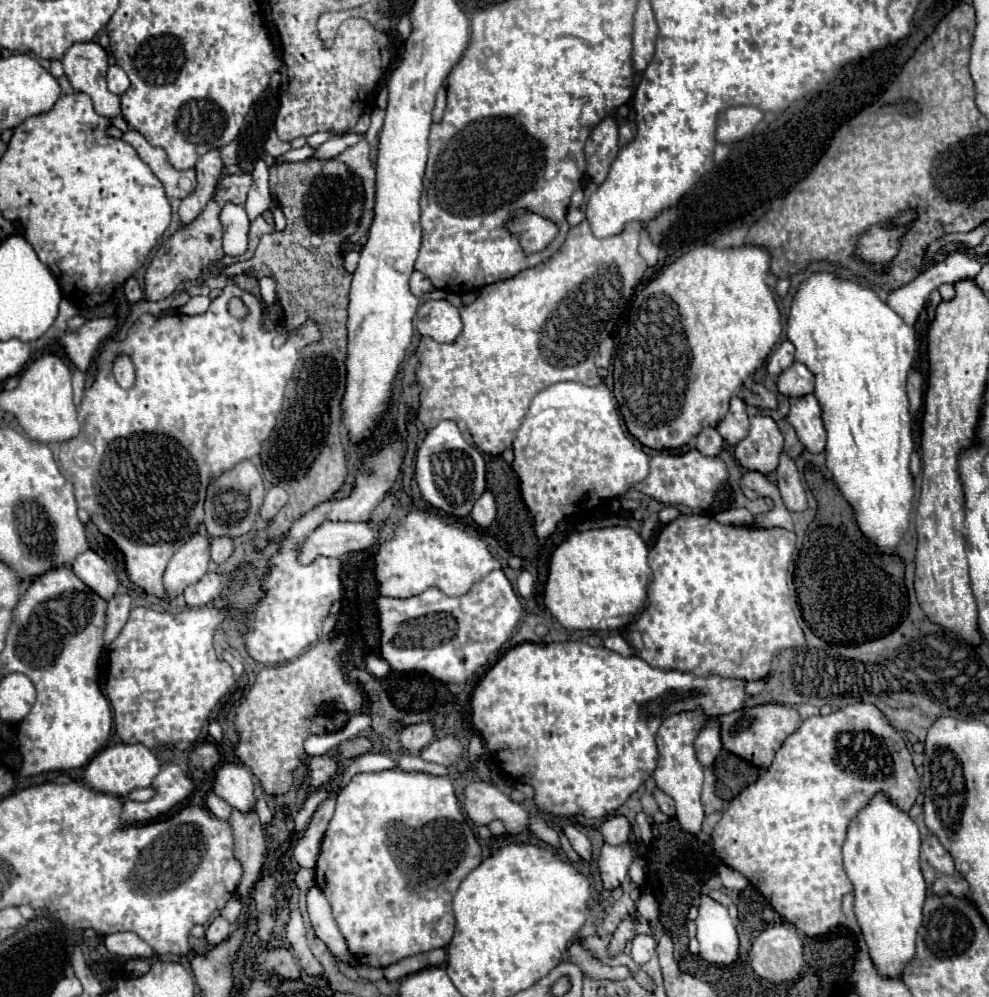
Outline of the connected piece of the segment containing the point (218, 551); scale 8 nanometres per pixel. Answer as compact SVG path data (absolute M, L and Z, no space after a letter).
M214 538L212 540L212 548L210 548L210 554L212 554L212 560L216 564L222 564L228 560L228 556L232 554L234 550L234 540L232 538Z

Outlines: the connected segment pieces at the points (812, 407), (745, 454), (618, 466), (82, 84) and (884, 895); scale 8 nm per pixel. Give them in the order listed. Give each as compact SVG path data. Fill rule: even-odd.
M814 394L796 398L788 414L788 422L796 430L796 436L800 438L804 448L812 454L820 454L826 446L826 434L824 434L824 424L820 414L822 410Z
M754 416L750 418L750 434L736 444L734 456L744 468L770 474L778 466L782 444L784 436L776 420L770 416Z
M558 382L556 386L548 386L540 394L534 396L530 410L516 434L514 440L514 464L524 494L524 502L528 510L532 510L536 522L536 536L548 538L556 524L574 514L580 504L598 504L606 498L616 498L626 494L638 482L648 476L648 454L646 450L628 434L624 420L620 422L620 412L616 406L616 398L606 384L586 386L578 382Z
M82 42L72 46L64 54L62 64L72 88L88 94L92 98L94 110L100 116L110 120L120 116L120 96L108 92L106 88L108 54L98 42Z
M876 794L848 826L844 870L854 884L854 914L878 974L900 978L916 954L916 932L922 924L922 904L926 898L916 822L902 810L896 810L884 794Z

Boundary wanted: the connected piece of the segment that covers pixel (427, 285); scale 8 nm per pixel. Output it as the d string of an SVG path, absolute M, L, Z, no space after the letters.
M412 272L412 276L410 276L410 292L414 296L422 296L428 290L432 290L432 282L422 272Z

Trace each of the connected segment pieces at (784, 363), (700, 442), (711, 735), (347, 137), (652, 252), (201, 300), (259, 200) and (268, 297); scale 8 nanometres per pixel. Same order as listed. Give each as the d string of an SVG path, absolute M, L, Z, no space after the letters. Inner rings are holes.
M784 340L770 356L766 362L766 370L770 374L780 374L786 368L790 368L794 362L794 344L790 340Z
M704 428L696 438L696 450L700 450L704 456L718 456L722 448L724 448L724 438L720 436L720 442L718 442L716 428Z
M710 720L706 724L706 728L698 734L696 742L694 742L694 750L696 750L696 756L700 760L700 764L706 768L706 766L712 766L716 756L720 754L722 750L722 742L720 742L720 724L716 720Z
M346 132L346 134L340 134L340 136L332 136L324 144L320 144L320 146L314 148L312 158L316 158L316 160L336 158L340 152L344 152L350 146L354 146L358 140L360 140L360 134L354 134L354 132Z
M644 228L642 234L640 234L638 252L640 252L640 256L648 262L648 266L656 266L656 262L658 262L658 246L652 242L652 238L650 238L650 234L648 234L646 228Z
M194 296L194 298L190 298L184 306L180 306L178 310L180 310L182 314L190 314L190 316L194 316L194 314L202 314L202 312L206 312L208 306L210 306L210 298L208 298L208 296Z
M260 160L256 164L252 176L254 176L254 184L252 184L252 188L248 192L248 200L244 204L246 214L250 216L250 220L254 220L256 216L260 216L272 204L270 190L268 190L268 166L266 166L264 160Z
M272 276L260 278L260 296L266 304L272 304L276 298L276 280Z

